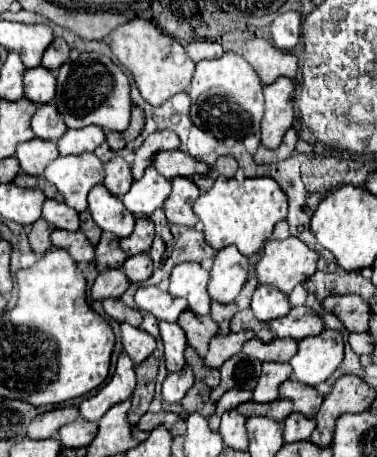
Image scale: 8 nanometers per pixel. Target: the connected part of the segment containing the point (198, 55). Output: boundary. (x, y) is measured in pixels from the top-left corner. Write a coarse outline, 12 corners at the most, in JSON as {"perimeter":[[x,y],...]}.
{"perimeter":[[216,41],[188,43],[186,51],[194,63],[218,59],[224,53]]}

